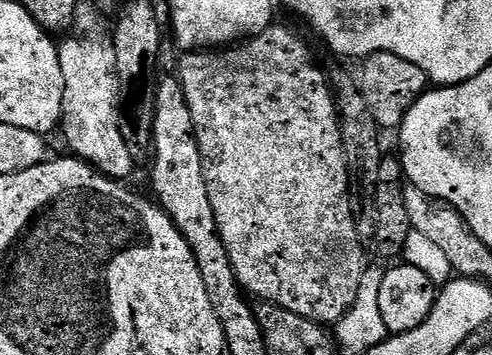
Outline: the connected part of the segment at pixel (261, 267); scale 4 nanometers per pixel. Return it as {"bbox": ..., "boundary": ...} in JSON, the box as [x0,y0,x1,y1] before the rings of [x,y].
{"bbox":[178,24,366,324],"boundary":[[[279,24],[267,26],[262,33],[255,34],[231,48],[209,48],[203,52],[185,53],[183,57],[178,62],[178,77],[186,92],[186,104],[190,104],[190,116],[194,120],[194,132],[204,161],[206,188],[210,188],[210,205],[214,207],[214,220],[218,220],[222,244],[226,244],[226,252],[230,252],[230,264],[234,264],[236,279],[253,299],[260,302],[270,302],[290,312],[298,312],[298,316],[321,324],[339,322],[340,317],[349,310],[358,296],[366,261],[364,262],[365,243],[358,236],[352,215],[348,161],[344,155],[340,114],[336,110],[329,75],[320,71],[311,48],[290,27]]]}

